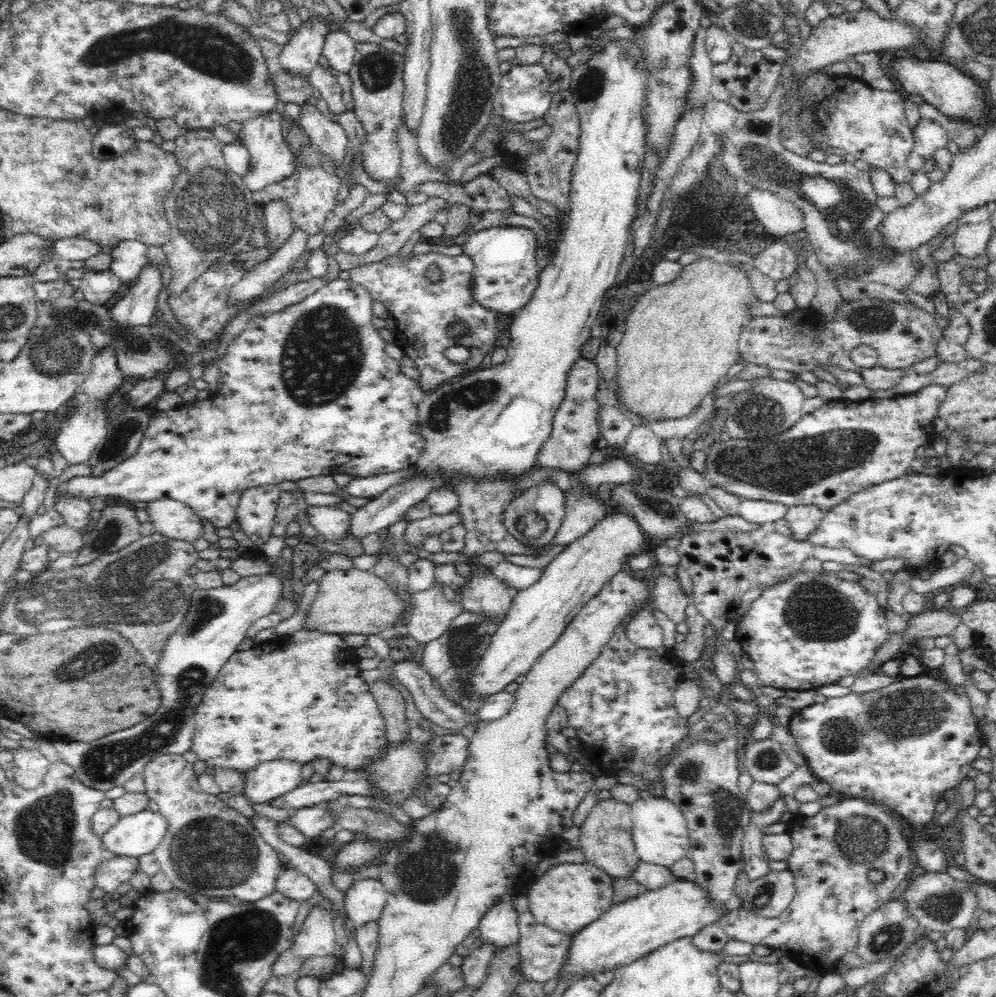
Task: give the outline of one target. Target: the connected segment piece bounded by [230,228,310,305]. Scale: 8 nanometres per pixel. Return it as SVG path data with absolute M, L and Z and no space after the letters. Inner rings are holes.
M294 228L282 246L278 246L264 262L257 264L250 274L246 274L242 281L232 288L230 303L232 305L240 302L246 303L249 299L254 299L265 290L270 289L277 279L293 268L298 258L306 250L309 237L310 234L306 231Z

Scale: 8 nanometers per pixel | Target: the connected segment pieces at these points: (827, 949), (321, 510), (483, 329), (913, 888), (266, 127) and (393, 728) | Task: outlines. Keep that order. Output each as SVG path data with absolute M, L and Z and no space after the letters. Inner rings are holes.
M853 797L842 798L833 806L822 806L818 814L812 817L802 816L797 812L786 824L793 848L785 861L795 883L795 896L790 906L774 918L758 916L740 906L729 914L722 915L717 923L730 939L753 945L763 944L777 952L785 952L800 966L823 975L835 971L847 952L855 952L861 922L878 906L889 902L900 882L910 874L914 862L910 830L900 816L884 805ZM870 870L883 871L884 880L872 882L868 876Z
M338 504L308 505L303 512L319 534L325 536L325 540L330 540L330 542L346 548L349 557L360 556L364 553L361 541L346 535L346 530L350 526L351 514L344 511Z
M398 250L392 256L349 270L352 281L368 289L374 301L388 307L397 326L395 344L404 350L405 356L414 360L421 374L418 384L425 392L479 368L492 352L497 339L497 317L474 299L474 268L474 260L464 252L457 256L434 251L401 255ZM432 264L441 270L438 281L428 279L428 268ZM451 346L466 347L470 357L465 362L450 361L445 356L445 350Z
M928 872L910 880L904 892L904 901L919 926L930 930L948 932L953 928L965 928L970 920L980 912L978 895L972 889L972 883L954 880L944 872Z
M274 110L253 119L248 119L242 123L242 130L235 134L237 141L243 144L250 153L250 166L248 172L243 176L243 183L249 190L249 194L262 190L274 182L278 183L288 176L292 176L296 164L294 163L293 149L288 145L286 138L282 137L282 117L278 110Z
M375 680L368 684L370 693L374 695L376 706L386 725L386 738L390 743L408 741L410 732L404 712L405 702L402 695L383 680Z

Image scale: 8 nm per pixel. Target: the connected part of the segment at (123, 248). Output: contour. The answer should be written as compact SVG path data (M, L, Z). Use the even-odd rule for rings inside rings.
M139 240L120 241L106 250L111 258L109 270L120 278L122 283L134 283L147 266L148 247Z

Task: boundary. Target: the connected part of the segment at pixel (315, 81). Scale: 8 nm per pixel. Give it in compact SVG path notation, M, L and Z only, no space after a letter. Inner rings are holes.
M319 62L309 76L314 92L328 104L330 112L342 114L346 111L346 104L342 101L342 87L336 78L329 73Z

